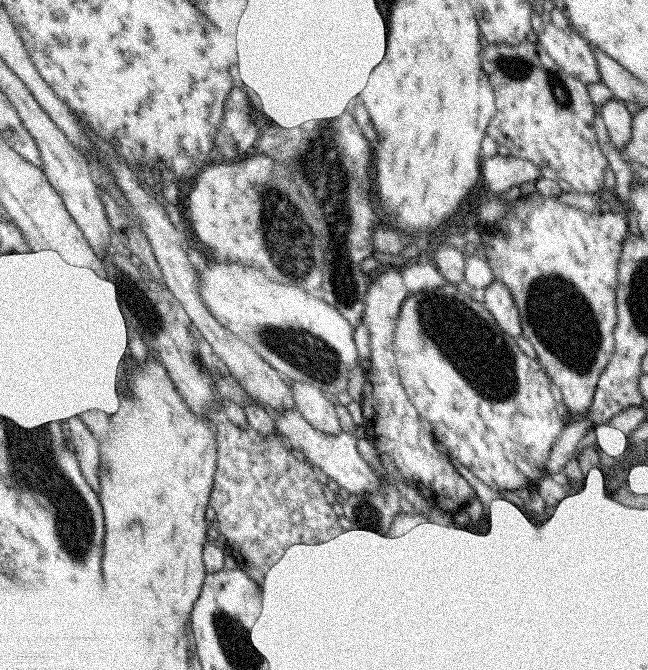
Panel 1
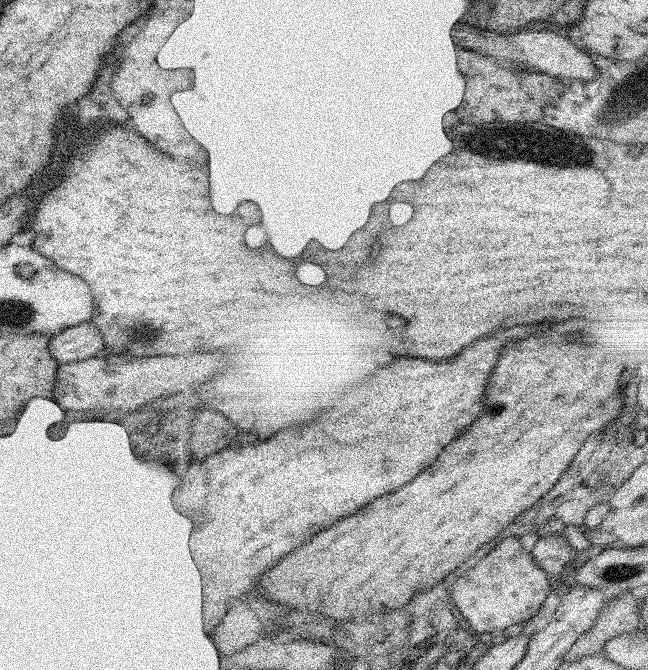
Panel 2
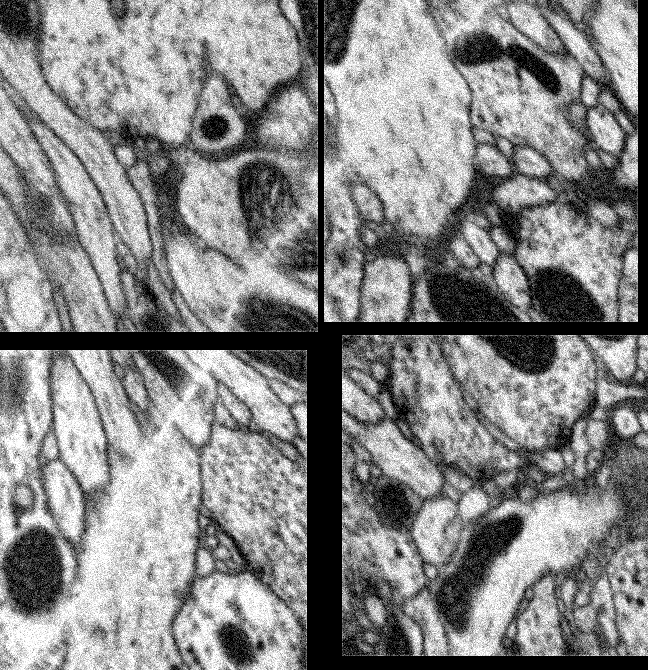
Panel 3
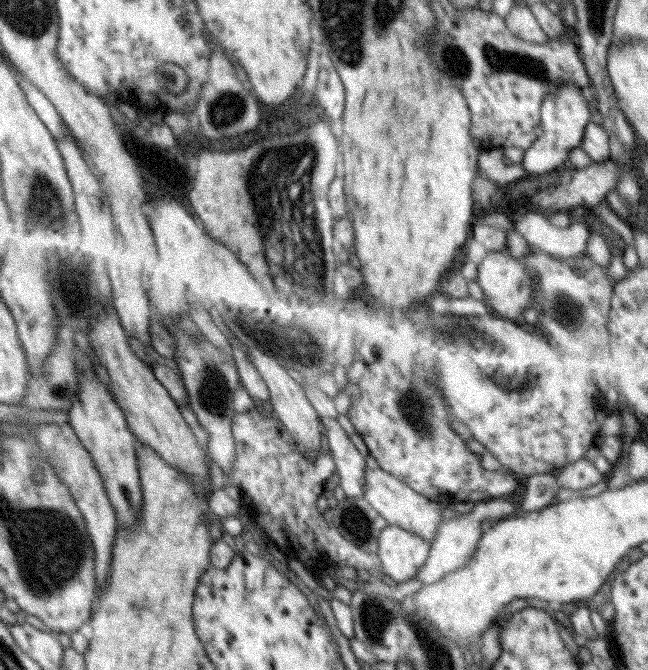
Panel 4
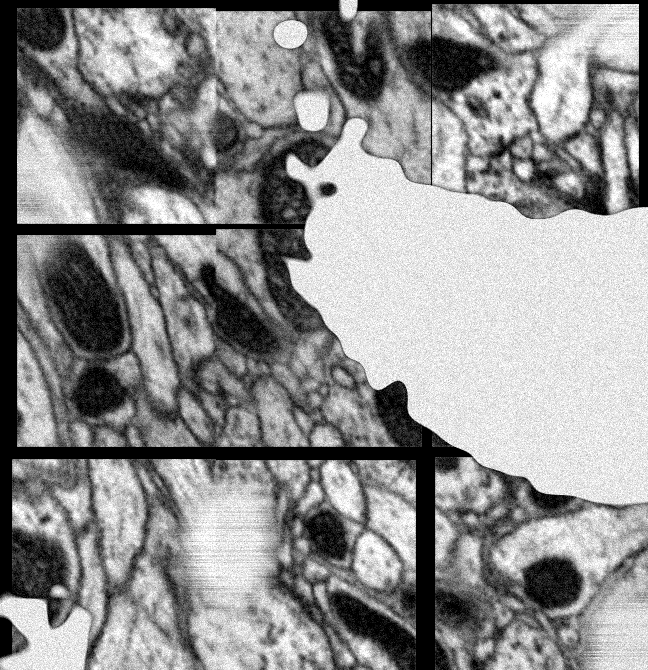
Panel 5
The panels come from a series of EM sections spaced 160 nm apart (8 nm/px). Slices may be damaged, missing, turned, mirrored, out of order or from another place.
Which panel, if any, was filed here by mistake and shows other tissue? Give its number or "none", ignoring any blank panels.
2

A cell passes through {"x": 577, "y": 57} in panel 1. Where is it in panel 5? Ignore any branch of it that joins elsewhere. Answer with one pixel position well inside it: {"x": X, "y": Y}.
{"x": 510, "y": 33}

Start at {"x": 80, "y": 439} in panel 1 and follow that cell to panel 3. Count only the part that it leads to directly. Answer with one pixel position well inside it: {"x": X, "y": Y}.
{"x": 62, "y": 490}

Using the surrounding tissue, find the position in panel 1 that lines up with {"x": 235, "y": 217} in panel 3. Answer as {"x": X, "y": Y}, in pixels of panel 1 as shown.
{"x": 244, "y": 219}

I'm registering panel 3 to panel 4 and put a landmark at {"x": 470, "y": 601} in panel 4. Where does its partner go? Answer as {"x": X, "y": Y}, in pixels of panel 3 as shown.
{"x": 485, "y": 592}

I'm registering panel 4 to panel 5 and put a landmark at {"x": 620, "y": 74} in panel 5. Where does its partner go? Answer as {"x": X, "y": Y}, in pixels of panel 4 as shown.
{"x": 619, "y": 69}

